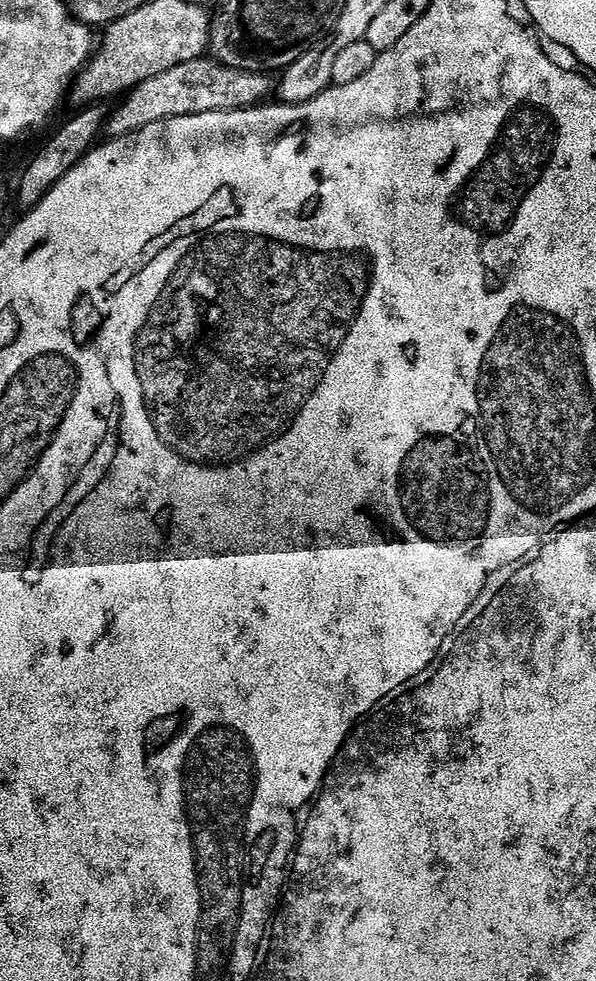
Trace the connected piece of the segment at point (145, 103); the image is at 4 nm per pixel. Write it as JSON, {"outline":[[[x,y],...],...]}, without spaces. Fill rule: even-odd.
{"outline":[[[214,58],[182,62],[182,66],[166,70],[166,74],[158,74],[158,78],[146,78],[146,82],[127,93],[126,98],[121,99],[117,103],[121,104],[107,117],[106,132],[109,137],[115,138],[134,134],[154,122],[179,116],[230,112],[234,108],[255,108],[263,105],[271,97],[268,96],[271,92],[273,95],[274,80],[271,75],[234,70],[230,66],[219,64]]]}

